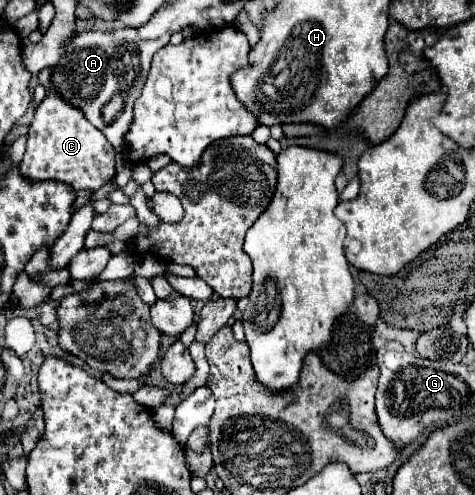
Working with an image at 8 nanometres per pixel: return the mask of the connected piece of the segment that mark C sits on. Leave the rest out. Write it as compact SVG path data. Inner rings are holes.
M50 86L46 98L34 112L20 172L32 180L60 180L74 190L98 190L102 184L112 182L116 172L114 166L114 148L110 148L106 136L86 120L80 108L72 106L54 86Z

